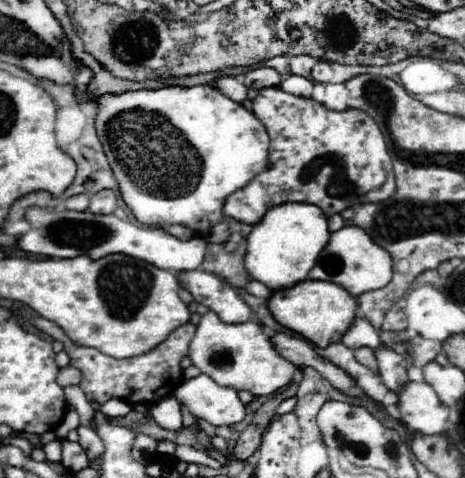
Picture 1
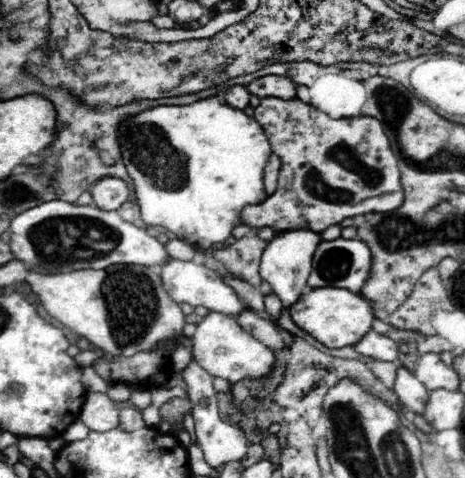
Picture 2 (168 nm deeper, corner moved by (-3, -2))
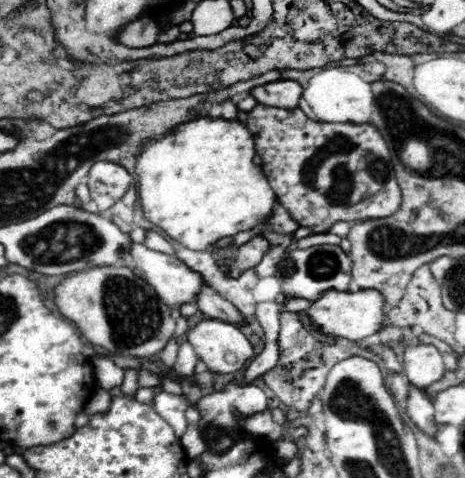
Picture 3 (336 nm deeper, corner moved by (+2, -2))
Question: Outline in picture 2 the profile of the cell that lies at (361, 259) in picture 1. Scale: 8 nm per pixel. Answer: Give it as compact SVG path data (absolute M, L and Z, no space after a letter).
M337 238L331 242L323 240L323 242L319 242L319 246L313 254L313 272L307 280L307 284L311 288L337 286L337 288L347 288L351 292L359 292L363 282L369 276L369 268L371 268L371 252L363 240L359 240L359 238L355 238L355 240Z

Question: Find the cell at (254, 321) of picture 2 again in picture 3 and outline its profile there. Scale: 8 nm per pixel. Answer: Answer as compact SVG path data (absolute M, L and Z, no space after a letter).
M204 288L198 296L198 308L202 314L206 314L208 318L216 318L222 322L230 322L230 324L248 324L246 316L232 304L228 302L224 296L220 296L218 292L214 292L212 288Z

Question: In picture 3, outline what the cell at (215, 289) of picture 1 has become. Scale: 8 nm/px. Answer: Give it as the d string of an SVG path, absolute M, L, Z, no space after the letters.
M132 244L132 252L128 252L128 256L124 256L124 264L128 268L132 268L140 278L148 280L148 284L154 286L154 290L160 296L160 300L164 300L164 304L170 306L174 318L178 318L182 304L196 302L196 296L206 286L206 282L204 282L200 272L188 268L176 256L168 256L168 254L162 254L162 252L148 250L144 244Z

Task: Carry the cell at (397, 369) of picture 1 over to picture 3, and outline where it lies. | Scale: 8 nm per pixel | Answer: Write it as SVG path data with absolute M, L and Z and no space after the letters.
M412 384L408 390L408 398L406 398L406 414L424 434L428 434L428 436L436 434L436 422L432 418L432 414L434 414L432 400L424 390L420 390Z

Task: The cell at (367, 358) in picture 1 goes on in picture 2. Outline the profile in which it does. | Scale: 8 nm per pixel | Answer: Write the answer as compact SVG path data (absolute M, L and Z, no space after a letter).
M395 360L395 362L375 362L373 364L373 374L387 386L387 388L393 388L393 380L397 376L397 368L401 368L401 362Z

